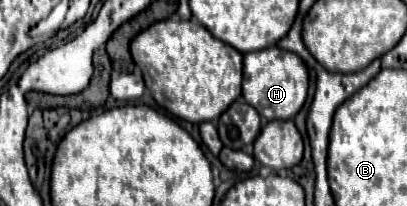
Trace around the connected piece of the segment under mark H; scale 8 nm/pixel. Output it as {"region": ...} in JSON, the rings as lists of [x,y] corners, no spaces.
{"region":[[[269,47],[253,53],[245,53],[243,69],[243,97],[253,105],[261,117],[273,119],[293,119],[305,105],[309,93],[309,69],[301,57],[281,47]]]}

